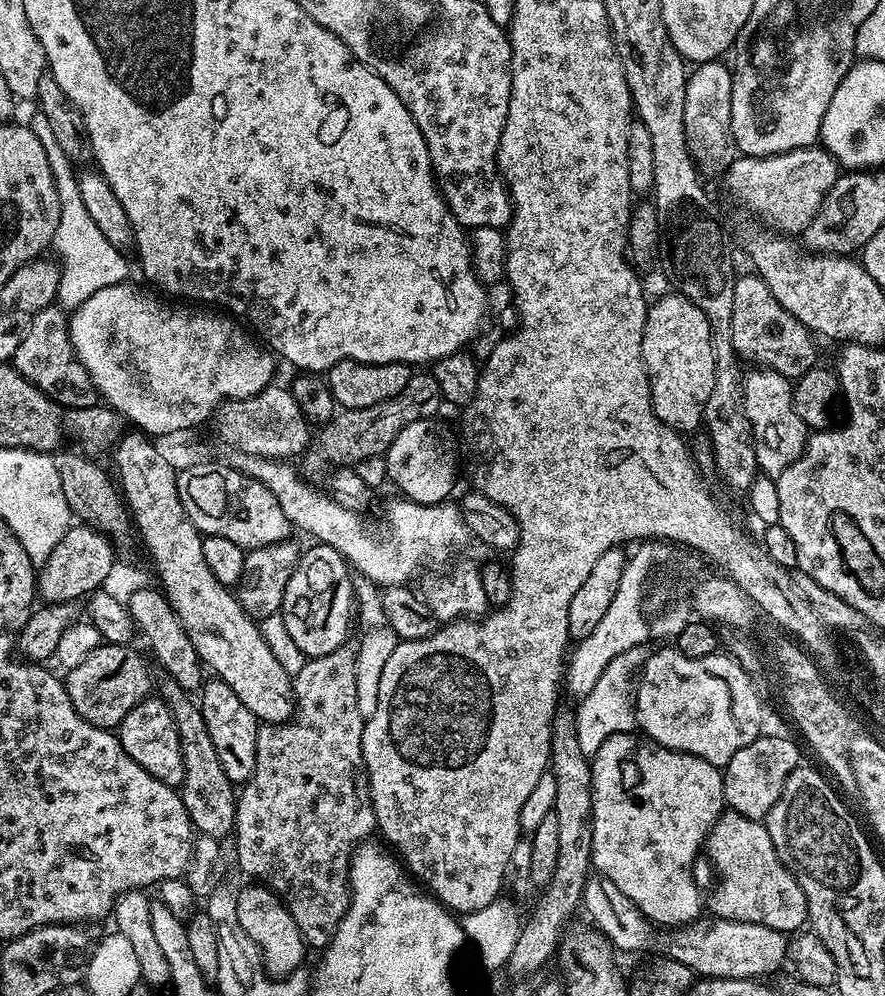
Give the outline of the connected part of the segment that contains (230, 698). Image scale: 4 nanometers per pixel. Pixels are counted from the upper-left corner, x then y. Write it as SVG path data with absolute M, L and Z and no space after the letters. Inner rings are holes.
M215 678L205 679L198 703L202 710L202 718L206 718L206 730L210 730L210 738L214 741L214 750L218 750L218 762L222 762L222 770L226 770L226 778L230 778L236 786L247 784L248 779L254 774L256 765L256 730L258 727L256 716L250 714L246 706L242 706L238 694L234 694L234 690L226 686L226 682Z

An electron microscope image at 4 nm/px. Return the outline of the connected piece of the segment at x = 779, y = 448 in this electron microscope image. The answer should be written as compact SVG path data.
M767 370L749 371L744 378L746 418L750 418L752 436L756 439L756 462L765 476L780 476L782 470L793 464L808 445L810 429L796 413L792 385L789 377Z

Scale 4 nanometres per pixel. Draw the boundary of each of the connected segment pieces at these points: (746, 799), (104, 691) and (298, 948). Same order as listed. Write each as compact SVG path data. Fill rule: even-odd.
M761 734L754 742L750 742L750 746L742 746L742 750L738 750L738 754L734 754L734 758L730 758L730 762L723 765L725 805L746 818L763 821L774 806L774 802L778 802L782 786L786 786L786 778L790 778L792 771L801 767L801 764L800 748L790 737Z
M101 642L78 662L78 666L67 669L66 687L70 702L80 717L96 728L115 729L135 704L149 695L152 676L148 673L147 662L134 649L126 644Z
M267 886L256 887L260 888L244 888L236 892L238 922L242 926L242 930L246 930L246 934L250 934L250 938L254 938L254 942L260 947L260 957L264 959L265 972L272 978L287 978L299 969L296 967L304 960L304 952L306 953L304 935L300 933L283 899L277 896L276 893Z

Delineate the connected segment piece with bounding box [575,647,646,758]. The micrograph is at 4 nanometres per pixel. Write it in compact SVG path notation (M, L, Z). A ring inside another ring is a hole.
M639 647L618 654L618 658L614 658L606 666L606 670L602 670L602 676L598 678L598 682L594 682L594 688L579 701L580 708L575 709L578 743L582 745L582 754L589 758L598 754L598 746L602 746L606 738L619 732L631 732L637 727L634 685L637 683L638 673L644 667L644 651L643 647Z

